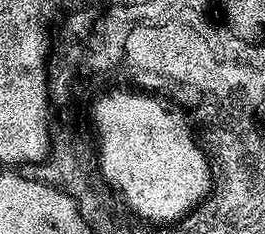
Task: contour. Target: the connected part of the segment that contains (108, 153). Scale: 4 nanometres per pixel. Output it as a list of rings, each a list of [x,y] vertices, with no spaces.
[[[117,95],[92,108],[91,118],[101,122],[105,138],[103,164],[107,176],[123,188],[127,198],[151,218],[173,218],[187,208],[196,209],[212,189],[209,160],[201,160],[196,151],[198,141],[185,134],[177,119],[169,118],[160,106],[141,98]]]

